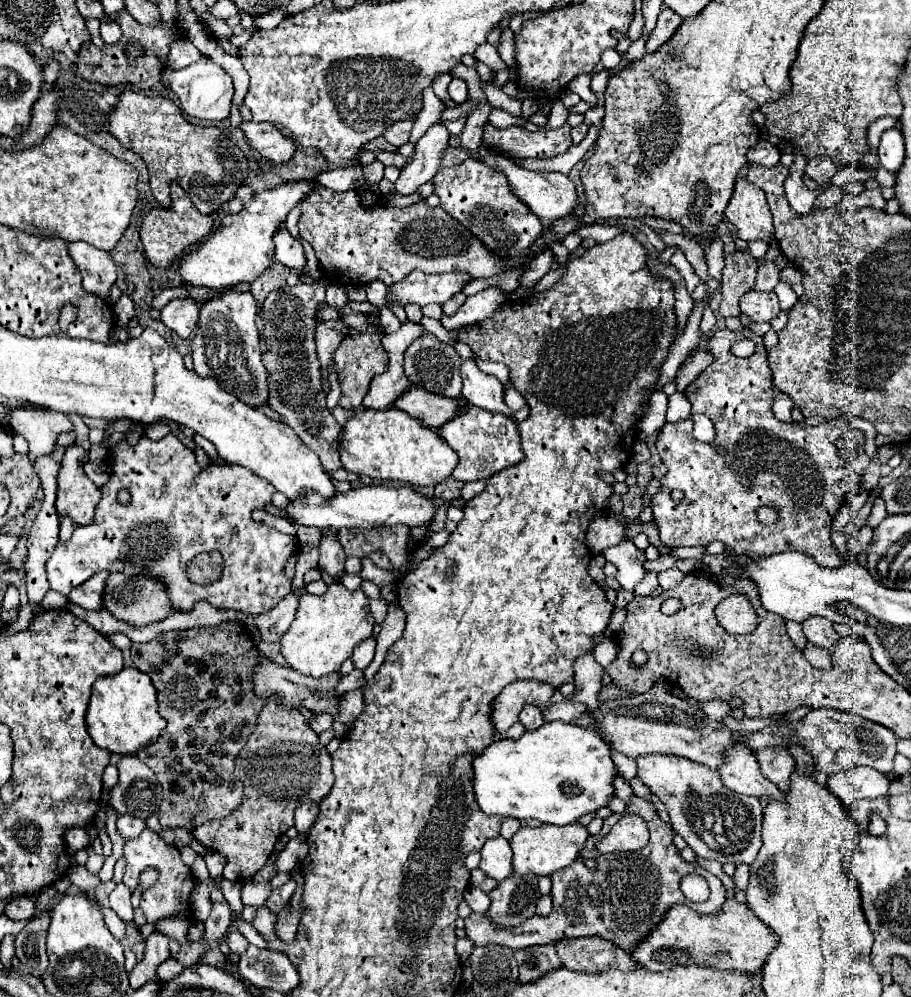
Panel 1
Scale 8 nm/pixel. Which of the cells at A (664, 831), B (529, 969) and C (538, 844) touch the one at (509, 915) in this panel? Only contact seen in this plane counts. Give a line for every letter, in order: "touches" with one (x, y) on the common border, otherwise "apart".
A: touches (505, 927)
B: apart
C: touches (525, 875)

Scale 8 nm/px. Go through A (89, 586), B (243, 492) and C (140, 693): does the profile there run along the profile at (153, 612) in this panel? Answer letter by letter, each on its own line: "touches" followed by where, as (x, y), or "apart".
A: touches (102, 591)
B: touches (148, 578)
C: apart

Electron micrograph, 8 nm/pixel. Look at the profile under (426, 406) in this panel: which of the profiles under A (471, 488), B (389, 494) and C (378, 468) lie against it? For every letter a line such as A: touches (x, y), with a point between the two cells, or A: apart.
A: apart
B: apart
C: touches (413, 417)

